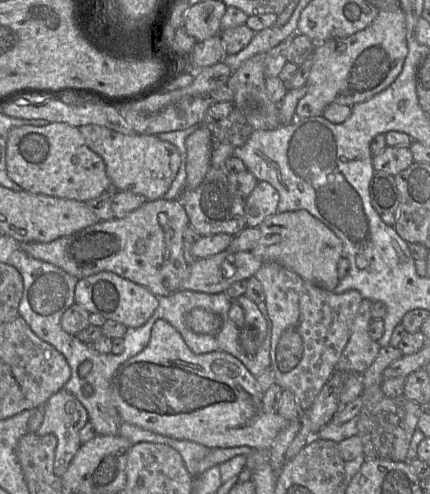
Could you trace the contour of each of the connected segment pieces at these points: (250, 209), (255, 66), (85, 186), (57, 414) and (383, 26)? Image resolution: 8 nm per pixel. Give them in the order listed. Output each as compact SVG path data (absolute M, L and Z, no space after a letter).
M259 181L245 200L245 216L248 227L259 227L271 215L277 213L278 191L268 182Z
M266 53L257 54L245 61L239 69L232 73L227 86L233 91L234 106L239 109L254 130L274 130L282 125L279 105L274 103L266 89L264 61Z
M67 123L12 128L6 146L6 170L13 182L33 194L88 202L112 188L103 159L88 147L79 128Z
M64 389L52 395L42 409L43 421L35 433L53 434L57 438L54 472L62 477L82 444L80 430L89 421L88 411L76 396Z
M401 8L378 14L369 26L346 38L315 43L307 92L296 107L296 118L322 116L330 104L352 107L389 87L401 73L408 54L405 14Z

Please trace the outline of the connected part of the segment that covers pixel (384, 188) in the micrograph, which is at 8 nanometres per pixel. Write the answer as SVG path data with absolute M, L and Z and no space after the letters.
M375 171L369 185L369 192L373 208L387 225L393 227L399 205L399 194L394 176Z

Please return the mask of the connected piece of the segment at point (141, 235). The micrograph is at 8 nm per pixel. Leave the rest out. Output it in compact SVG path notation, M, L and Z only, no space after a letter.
M165 198L146 201L127 216L98 221L74 234L48 243L21 243L31 257L53 264L75 278L113 272L133 281L158 297L181 289L189 274L190 262L183 251L184 231L190 225L183 204Z

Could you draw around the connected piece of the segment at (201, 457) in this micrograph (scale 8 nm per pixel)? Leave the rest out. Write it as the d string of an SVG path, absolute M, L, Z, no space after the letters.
M167 439L167 444L179 452L187 470L194 478L235 456L248 456L255 450L250 446L208 448L190 440L175 442Z

